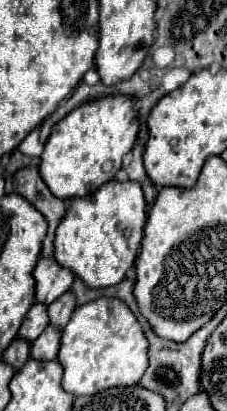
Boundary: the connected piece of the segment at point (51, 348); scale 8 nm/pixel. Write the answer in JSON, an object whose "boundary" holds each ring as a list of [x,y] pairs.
{"boundary":[[[52,324],[44,328],[44,332],[32,342],[32,358],[36,360],[54,360],[60,348],[60,330]]]}

